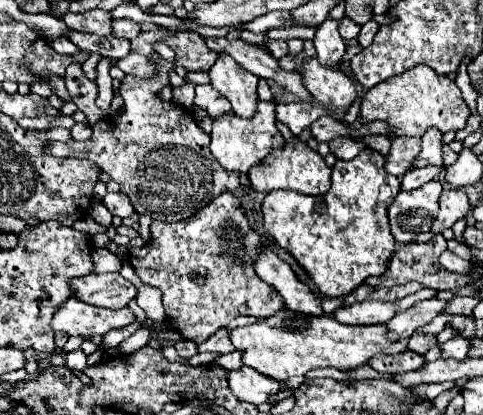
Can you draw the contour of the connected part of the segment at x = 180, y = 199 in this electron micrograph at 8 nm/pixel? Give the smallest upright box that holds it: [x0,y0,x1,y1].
[45,54,241,222]

